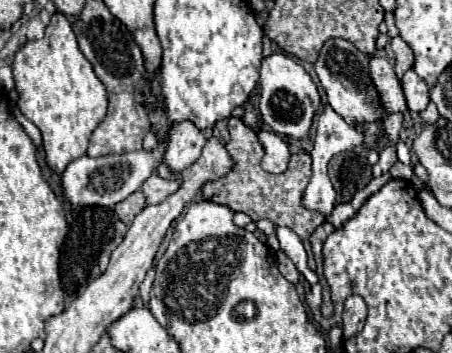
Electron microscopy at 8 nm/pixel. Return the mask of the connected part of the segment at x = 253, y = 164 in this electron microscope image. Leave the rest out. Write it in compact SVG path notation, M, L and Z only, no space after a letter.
M230 118L228 130L230 130L230 142L226 144L226 150L234 158L234 168L224 178L220 178L216 182L208 182L202 188L204 200L216 202L216 204L224 204L234 212L244 212L252 220L260 220L260 216L262 216L262 218L272 220L274 224L286 224L290 230L296 232L296 236L300 236L302 244L304 244L304 248L308 252L308 266L312 270L316 270L308 238L324 222L324 216L320 216L318 212L310 212L300 204L302 192L304 192L304 188L306 188L306 184L310 180L310 174L312 174L310 172L310 166L312 166L310 154L306 154L306 152L292 154L290 168L284 174L270 174L270 172L264 172L262 166L260 166L264 150L262 150L260 142L258 142L256 132L250 126L246 126L240 118Z

